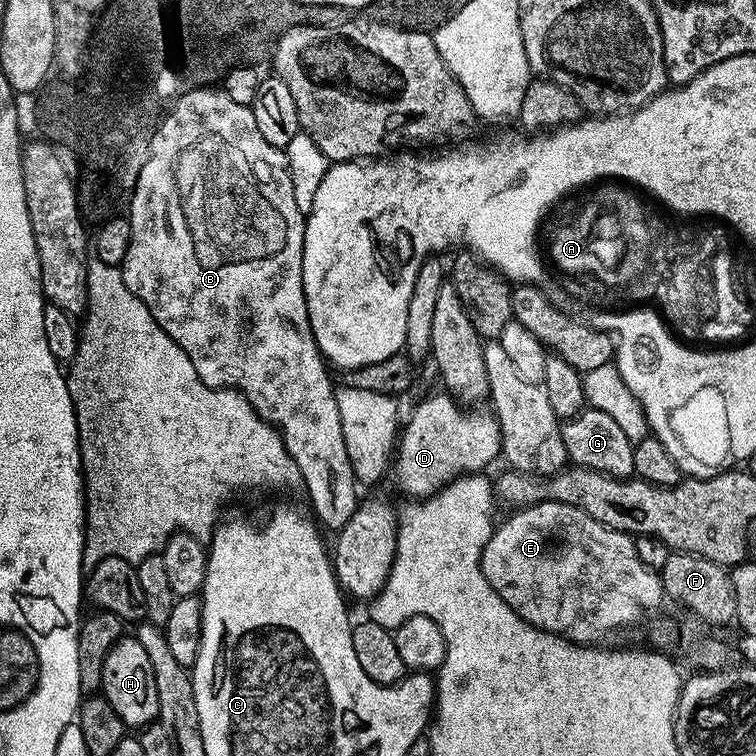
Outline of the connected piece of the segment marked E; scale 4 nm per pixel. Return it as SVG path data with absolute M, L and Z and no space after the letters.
M543 500L541 504L529 504L527 508L522 508L511 513L505 524L497 523L491 538L486 542L482 550L480 565L482 574L486 574L486 580L494 586L496 593L510 606L510 610L517 612L530 626L540 628L544 632L553 632L555 636L562 636L565 640L572 641L573 644L583 644L585 646L608 646L611 640L619 634L623 628L632 628L647 612L652 612L660 603L665 603L664 584L660 580L660 573L655 568L648 568L642 558L638 558L636 541L627 532L619 532L586 514L582 509L575 508L569 504L563 504L557 500Z

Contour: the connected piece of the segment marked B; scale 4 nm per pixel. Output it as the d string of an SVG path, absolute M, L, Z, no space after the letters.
M197 86L175 97L172 109L164 116L164 121L156 124L156 132L152 135L148 150L148 161L142 166L142 174L138 174L136 188L130 197L130 207L126 219L132 224L130 250L126 250L126 258L122 265L124 281L130 294L137 296L150 310L154 322L170 334L182 350L186 350L186 358L194 362L194 370L198 370L198 378L211 388L234 388L252 403L253 410L261 418L268 421L279 431L282 442L294 458L300 471L302 488L308 491L308 500L312 503L310 512L325 529L339 530L354 518L358 497L356 488L358 481L356 471L350 462L350 454L346 454L346 442L342 438L342 418L338 414L336 392L332 388L332 380L328 377L329 365L321 356L314 334L310 330L310 318L306 306L306 294L302 286L302 254L304 253L305 213L298 210L298 202L294 202L294 182L290 182L288 157L281 149L270 146L258 130L255 114L247 104L234 102L223 90L216 86Z

